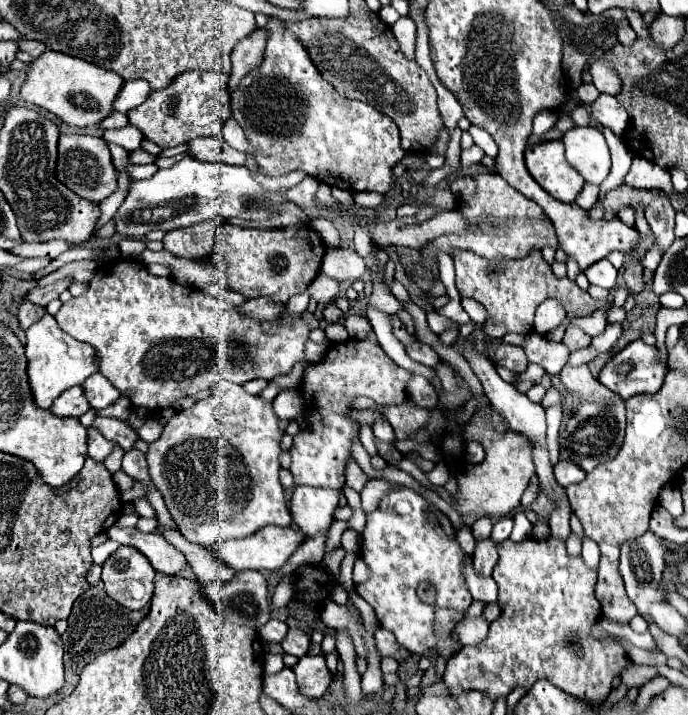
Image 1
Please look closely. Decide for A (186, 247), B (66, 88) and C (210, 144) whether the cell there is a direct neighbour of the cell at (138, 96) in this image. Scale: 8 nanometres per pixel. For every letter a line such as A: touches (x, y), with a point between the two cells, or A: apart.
A: apart
B: touches (117, 95)
C: apart

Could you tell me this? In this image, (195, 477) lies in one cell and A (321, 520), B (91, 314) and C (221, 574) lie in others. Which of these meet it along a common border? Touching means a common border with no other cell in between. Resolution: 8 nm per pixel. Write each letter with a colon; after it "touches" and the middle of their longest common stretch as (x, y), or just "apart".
A: touches (290, 514)
B: touches (228, 381)
C: touches (191, 541)

